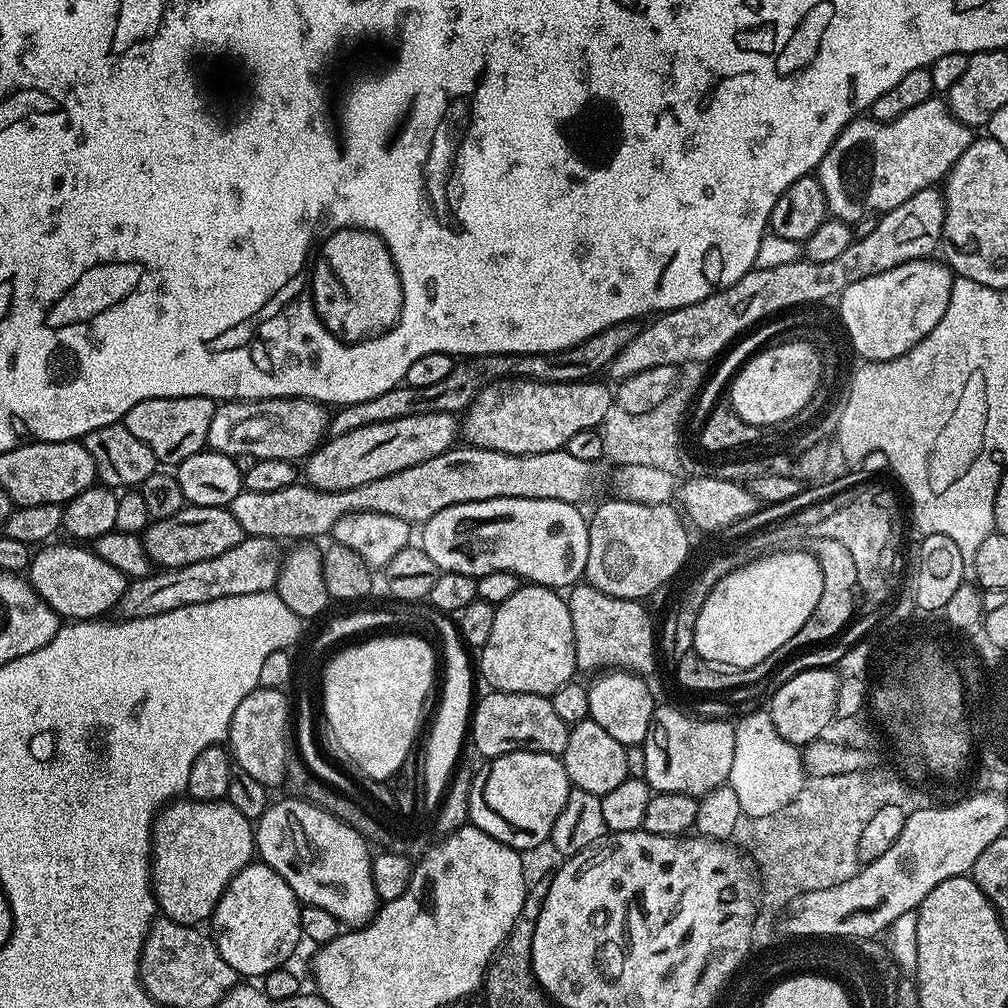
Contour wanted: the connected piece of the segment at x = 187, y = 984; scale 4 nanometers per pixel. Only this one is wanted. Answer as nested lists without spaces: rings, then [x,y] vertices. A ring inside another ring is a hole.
[[[157,918],[144,943],[140,955],[140,979],[146,990],[150,988],[226,988],[237,987],[236,971],[218,954],[211,935],[200,933],[199,927],[179,924],[167,918]]]

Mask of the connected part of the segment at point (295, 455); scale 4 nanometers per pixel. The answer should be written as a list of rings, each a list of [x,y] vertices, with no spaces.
[[[300,396],[278,398],[277,400],[230,400],[221,403],[216,409],[214,418],[210,418],[207,447],[211,451],[221,452],[227,456],[254,454],[256,460],[282,458],[300,462],[311,456],[321,441],[325,439],[329,419],[330,412],[325,405],[313,400],[303,400]]]

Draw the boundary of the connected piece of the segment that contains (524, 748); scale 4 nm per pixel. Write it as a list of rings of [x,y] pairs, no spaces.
[[[495,690],[485,693],[475,701],[470,721],[470,744],[472,742],[471,747],[481,757],[491,758],[511,752],[541,752],[563,757],[570,726],[558,718],[549,697]]]

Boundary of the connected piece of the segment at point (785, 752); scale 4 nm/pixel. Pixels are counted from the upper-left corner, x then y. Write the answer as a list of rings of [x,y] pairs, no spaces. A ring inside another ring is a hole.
[[[767,710],[748,712],[741,720],[735,721],[736,733],[734,734],[734,766],[730,766],[727,787],[734,790],[738,797],[738,806],[741,813],[748,818],[762,818],[772,816],[775,812],[782,812],[796,799],[804,789],[806,773],[801,760],[801,749],[795,744],[786,742],[778,730],[774,730],[774,722]]]

